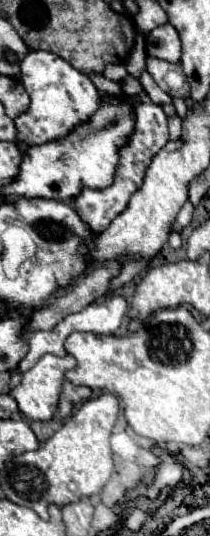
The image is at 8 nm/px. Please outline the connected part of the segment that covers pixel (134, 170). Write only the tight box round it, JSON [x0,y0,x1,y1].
[70,102,168,234]

